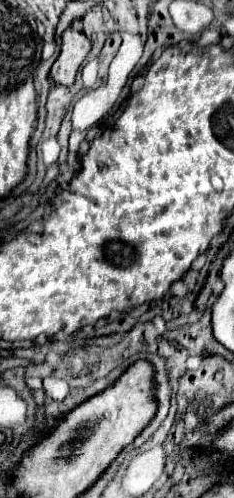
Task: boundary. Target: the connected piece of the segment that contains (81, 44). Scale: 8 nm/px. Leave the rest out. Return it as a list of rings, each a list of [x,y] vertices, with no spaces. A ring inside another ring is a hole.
[[[67,28],[63,32],[63,44],[59,58],[51,66],[51,78],[55,84],[71,86],[77,74],[77,68],[85,60],[87,52],[91,50],[91,42],[83,32],[77,32],[75,28]]]

